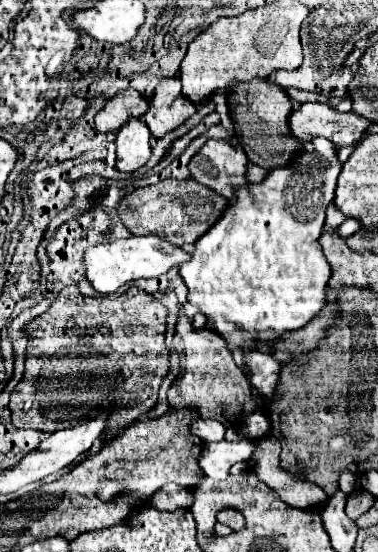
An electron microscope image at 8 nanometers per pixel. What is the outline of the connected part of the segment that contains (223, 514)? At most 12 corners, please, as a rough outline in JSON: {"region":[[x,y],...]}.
{"region":[[226,509],[218,513],[218,521],[232,531],[244,527],[244,517]]}

